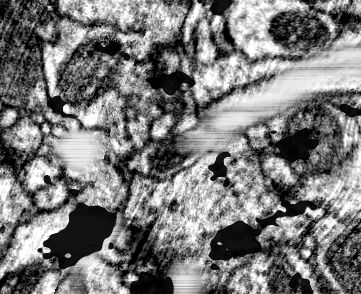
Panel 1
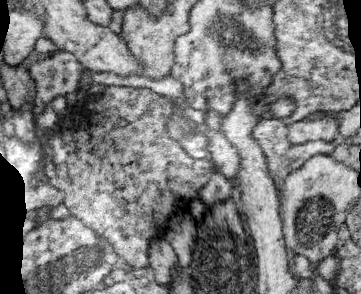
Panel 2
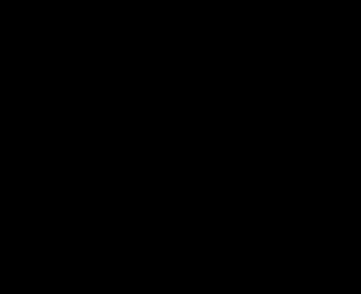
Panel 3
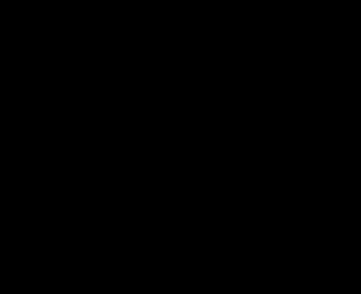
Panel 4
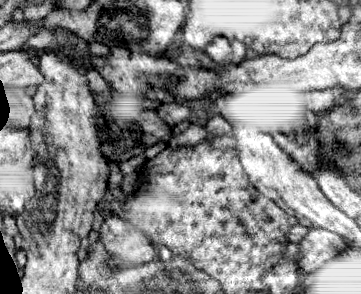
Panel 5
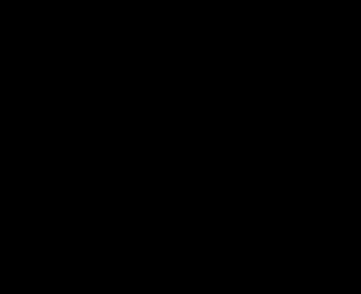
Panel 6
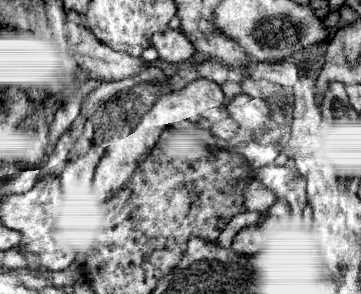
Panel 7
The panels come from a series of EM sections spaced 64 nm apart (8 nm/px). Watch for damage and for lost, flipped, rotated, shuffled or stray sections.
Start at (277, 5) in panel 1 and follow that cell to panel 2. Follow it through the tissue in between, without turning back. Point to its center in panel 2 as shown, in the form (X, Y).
(314, 202)

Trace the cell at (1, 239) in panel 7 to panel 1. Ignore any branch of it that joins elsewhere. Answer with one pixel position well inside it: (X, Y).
(48, 199)

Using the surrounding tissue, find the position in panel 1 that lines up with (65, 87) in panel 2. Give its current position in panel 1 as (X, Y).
(110, 271)

